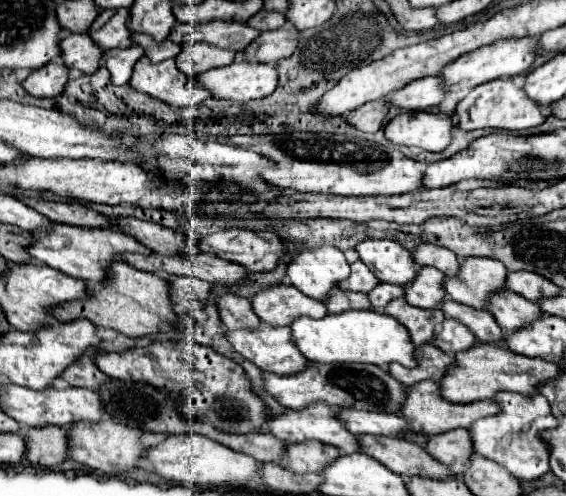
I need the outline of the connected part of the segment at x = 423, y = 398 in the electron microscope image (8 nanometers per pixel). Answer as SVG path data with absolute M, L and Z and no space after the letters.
M422 381L414 387L408 387L406 391L408 391L408 399L406 399L406 407L404 407L404 419L410 423L410 429L416 431L416 433L420 431L420 433L426 433L426 435L438 435L438 433L446 433L446 431L452 431L452 429L458 429L458 427L470 429L474 421L478 421L482 417L496 415L496 413L502 411L502 407L492 399L476 401L476 403L470 403L470 405L450 403L440 395L440 385L436 381Z

